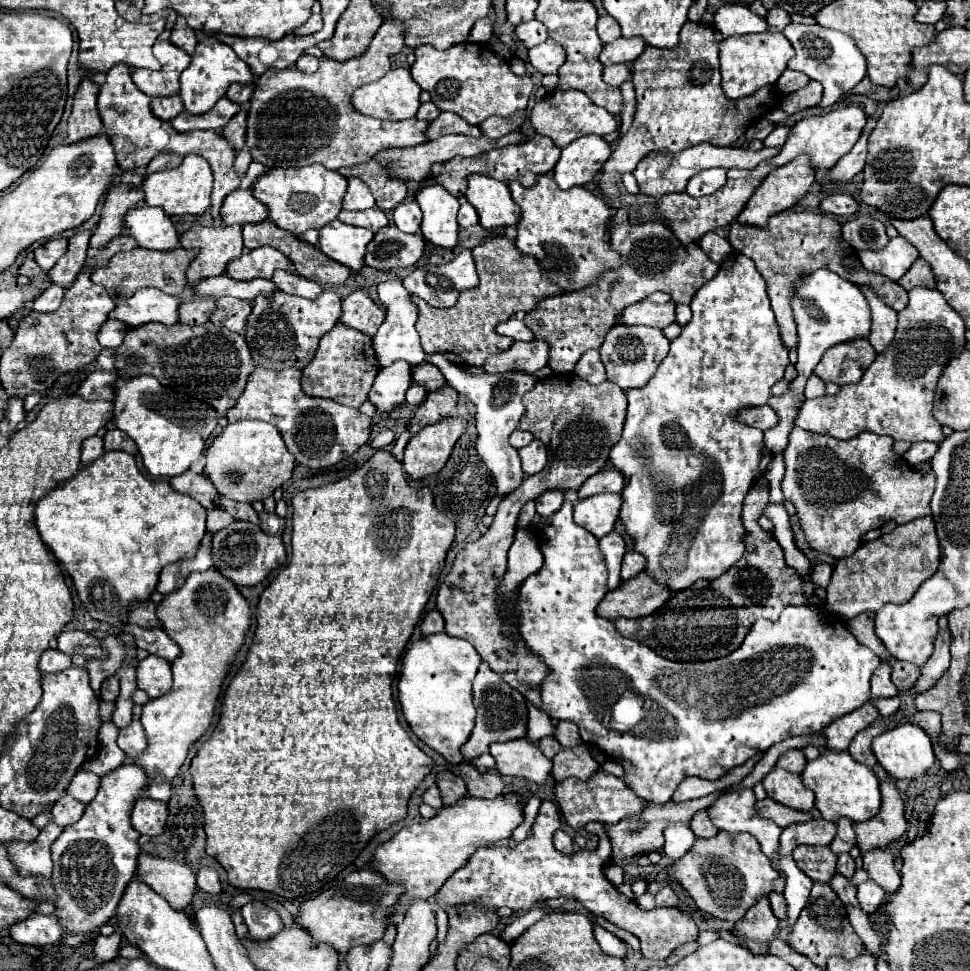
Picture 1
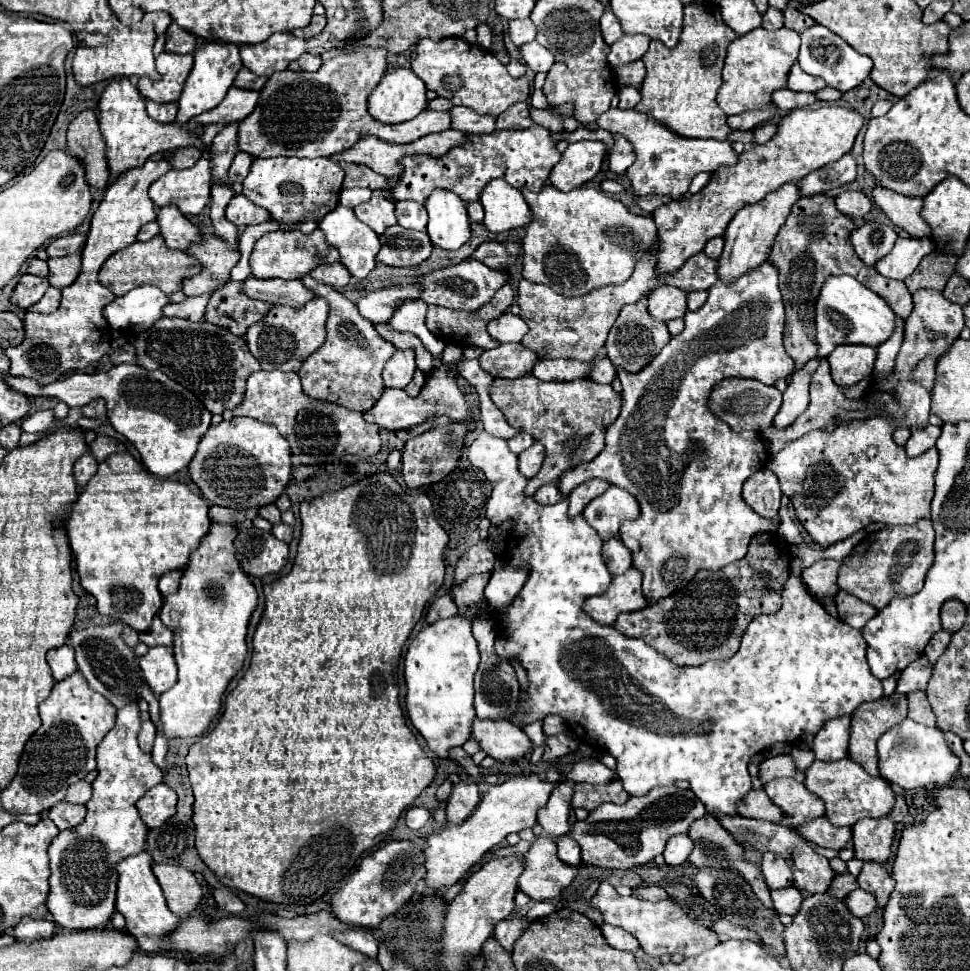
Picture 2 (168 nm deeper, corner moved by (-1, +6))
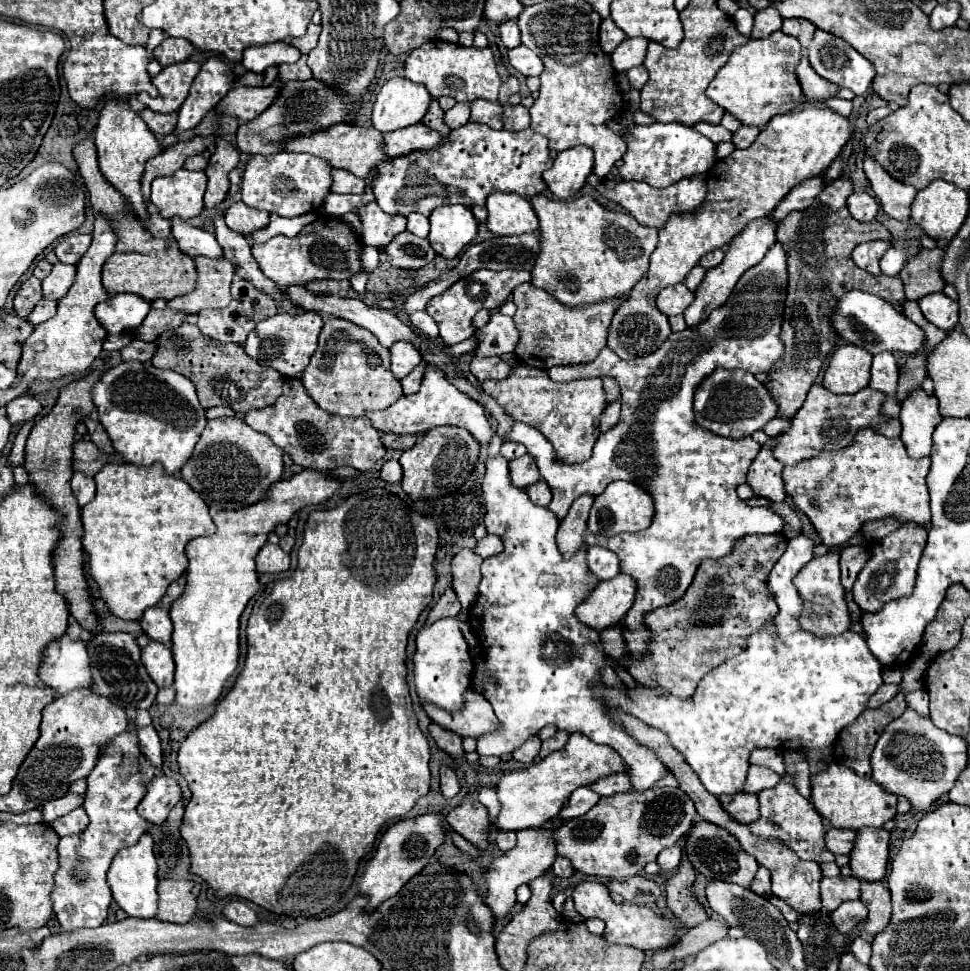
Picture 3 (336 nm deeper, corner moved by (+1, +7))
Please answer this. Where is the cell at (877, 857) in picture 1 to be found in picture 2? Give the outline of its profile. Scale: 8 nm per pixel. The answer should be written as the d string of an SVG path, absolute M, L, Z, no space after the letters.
M864 862L862 872L858 874L858 882L860 882L860 888L876 896L878 906L884 906L888 902L890 892L894 890L894 878L886 870L886 866L878 862Z

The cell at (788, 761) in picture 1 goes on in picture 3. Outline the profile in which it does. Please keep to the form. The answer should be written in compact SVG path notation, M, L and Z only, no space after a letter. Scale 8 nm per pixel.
M750 765L748 777L746 777L746 785L742 787L744 793L760 793L766 787L774 787L780 781L780 775L776 775L774 771L766 769L766 767L758 767L758 765Z

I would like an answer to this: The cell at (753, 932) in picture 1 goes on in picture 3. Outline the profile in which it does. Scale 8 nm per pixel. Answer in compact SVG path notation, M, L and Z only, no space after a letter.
M698 821L694 825L694 831L686 839L686 851L688 851L688 859L694 865L694 869L706 875L708 879L720 879L720 881L736 883L748 889L758 871L756 859L740 847L740 843L732 837L732 833L708 821Z

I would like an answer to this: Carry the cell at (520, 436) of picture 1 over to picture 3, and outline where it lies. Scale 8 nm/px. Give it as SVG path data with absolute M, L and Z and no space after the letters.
M506 441L506 443L502 445L500 455L502 455L506 461L512 461L512 459L516 459L516 457L526 455L526 447L520 445L520 443L514 443L514 441Z

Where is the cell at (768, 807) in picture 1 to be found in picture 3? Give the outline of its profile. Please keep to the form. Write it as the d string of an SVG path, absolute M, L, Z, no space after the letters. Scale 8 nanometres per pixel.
M748 793L720 795L718 801L724 807L724 811L728 815L732 815L732 819L736 819L738 823L752 823L752 821L756 821L760 817L758 797L756 795L748 795Z

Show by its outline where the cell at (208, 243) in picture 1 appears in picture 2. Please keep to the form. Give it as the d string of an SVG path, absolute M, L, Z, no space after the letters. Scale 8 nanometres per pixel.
M202 234L202 240L194 242L188 248L188 254L198 256L202 264L202 272L198 276L184 280L182 290L186 296L212 294L228 280L230 270L240 260L240 252L236 248L230 250L230 244L226 244L226 240L222 240L216 234Z

